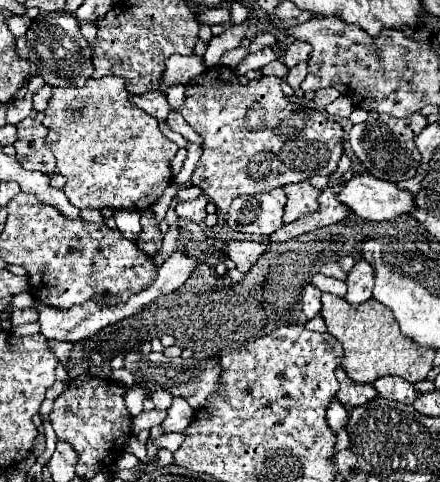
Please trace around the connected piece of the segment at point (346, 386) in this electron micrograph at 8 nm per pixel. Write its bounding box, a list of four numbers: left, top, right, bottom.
[335,368,377,408]

